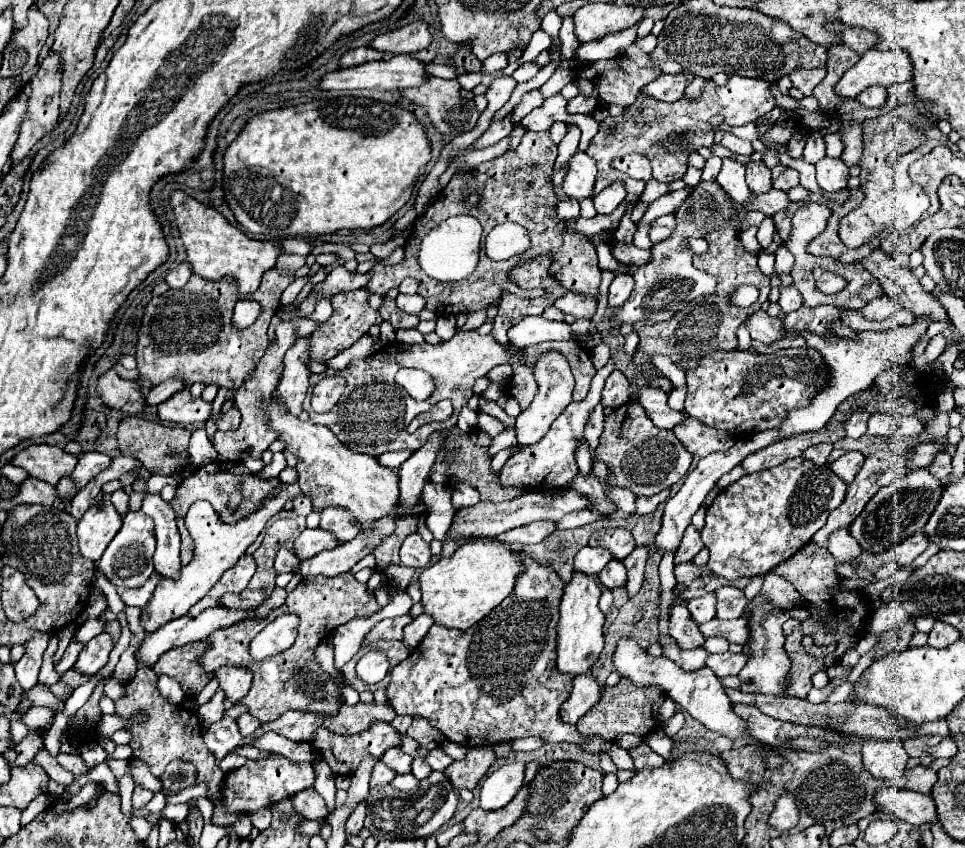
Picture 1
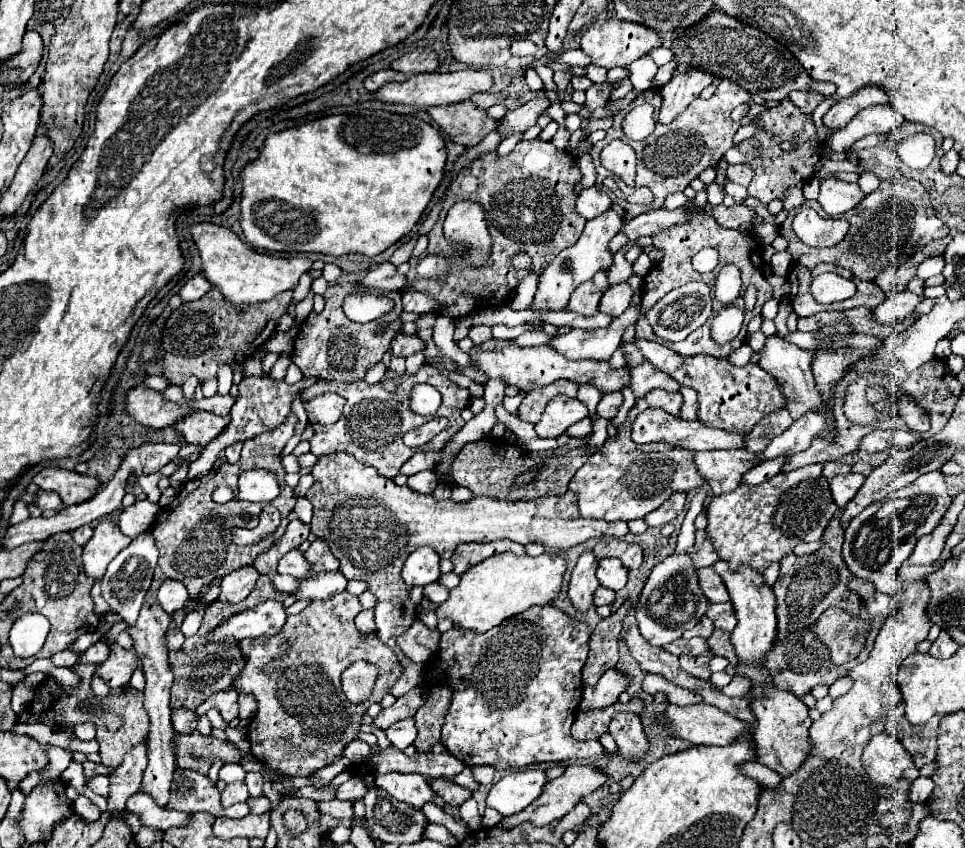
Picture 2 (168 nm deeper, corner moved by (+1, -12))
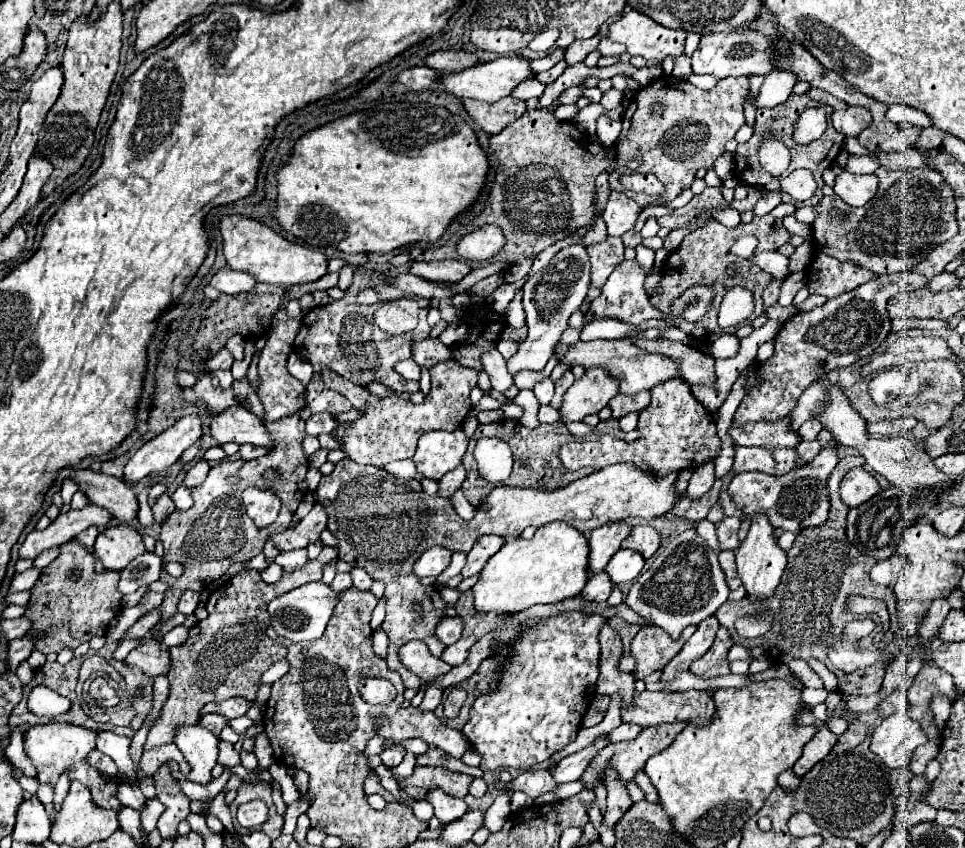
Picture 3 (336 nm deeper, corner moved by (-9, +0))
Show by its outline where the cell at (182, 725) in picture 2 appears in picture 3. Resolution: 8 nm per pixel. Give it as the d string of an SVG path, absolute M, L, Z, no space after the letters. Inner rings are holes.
M206 714L206 716L200 718L200 724L202 724L204 728L208 728L212 734L218 736L218 734L222 732L222 728L228 726L228 720L226 720L224 716L220 716L220 714Z

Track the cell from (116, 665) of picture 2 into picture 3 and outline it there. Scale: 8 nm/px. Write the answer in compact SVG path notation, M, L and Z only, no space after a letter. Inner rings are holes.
M146 640L142 646L132 650L124 662L142 668L142 672L152 678L160 676L160 674L166 676L172 668L170 650L156 640Z

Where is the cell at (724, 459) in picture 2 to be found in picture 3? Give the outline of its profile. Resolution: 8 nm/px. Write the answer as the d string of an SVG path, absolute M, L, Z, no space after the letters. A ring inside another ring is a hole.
M736 446L734 456L734 472L762 472L770 476L782 476L794 468L804 466L806 462L798 458L792 448L746 448Z

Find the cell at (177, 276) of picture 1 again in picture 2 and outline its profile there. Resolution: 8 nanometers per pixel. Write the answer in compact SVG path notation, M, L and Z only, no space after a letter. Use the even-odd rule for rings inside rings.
M196 274L194 278L190 278L190 280L180 288L178 294L180 294L182 302L190 302L190 300L202 298L210 288L212 288L212 284L210 284L202 274Z

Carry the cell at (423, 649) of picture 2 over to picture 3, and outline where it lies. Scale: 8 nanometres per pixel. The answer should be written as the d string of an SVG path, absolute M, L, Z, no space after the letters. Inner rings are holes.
M458 616L456 618L444 618L436 626L436 636L438 636L440 642L450 646L462 636L462 628L464 628L464 620L462 618L458 618Z

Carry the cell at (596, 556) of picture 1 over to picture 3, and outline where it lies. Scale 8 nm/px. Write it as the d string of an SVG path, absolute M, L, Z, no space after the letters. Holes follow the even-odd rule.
M618 550L610 558L604 572L610 576L610 580L614 584L630 584L640 574L642 568L644 568L644 558L638 552L634 552L634 550Z

